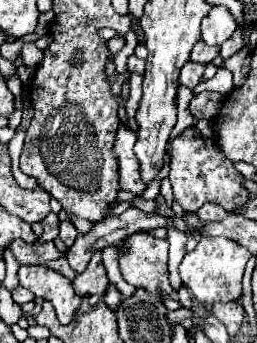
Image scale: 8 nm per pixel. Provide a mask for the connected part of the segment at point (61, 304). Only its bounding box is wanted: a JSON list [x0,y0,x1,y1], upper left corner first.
[19,265,81,325]

